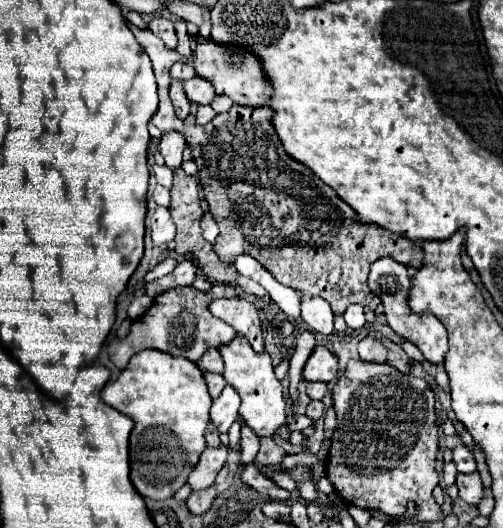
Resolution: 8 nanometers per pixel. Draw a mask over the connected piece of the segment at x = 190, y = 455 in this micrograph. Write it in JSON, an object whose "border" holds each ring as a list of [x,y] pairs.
{"border":[[[140,352],[132,356],[128,368],[120,372],[116,382],[106,384],[102,390],[102,400],[134,420],[134,428],[130,432],[130,480],[136,492],[152,500],[172,498],[172,494],[186,484],[188,474],[198,464],[198,458],[206,448],[204,428],[208,426],[208,410],[212,398],[208,394],[202,372],[196,368],[196,364],[174,356],[164,356],[164,352]]]}

